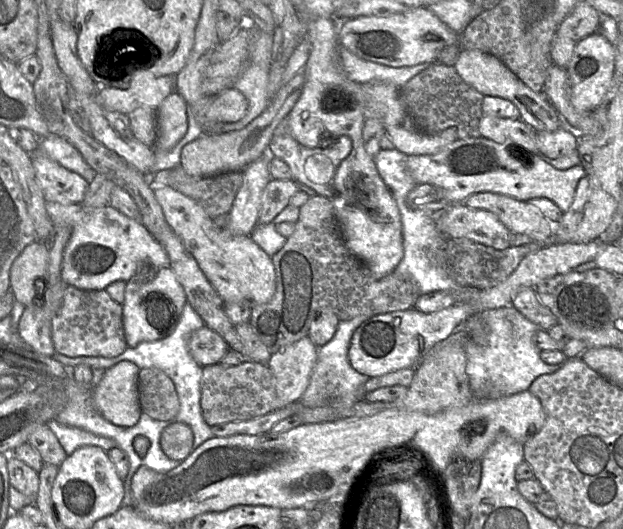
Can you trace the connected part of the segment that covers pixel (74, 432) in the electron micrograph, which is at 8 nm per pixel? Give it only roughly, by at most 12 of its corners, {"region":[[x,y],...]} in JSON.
{"region":[[56,419],[47,425],[68,456],[84,446],[106,452],[117,447],[110,438]]}

